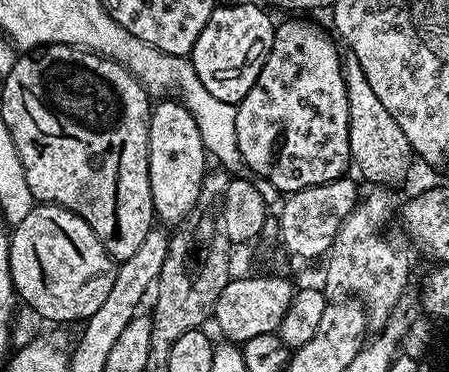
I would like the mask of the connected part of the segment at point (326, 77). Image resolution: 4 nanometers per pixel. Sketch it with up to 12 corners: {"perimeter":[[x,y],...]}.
{"perimeter":[[274,30],[236,111],[247,170],[289,195],[351,164],[335,38]]}

